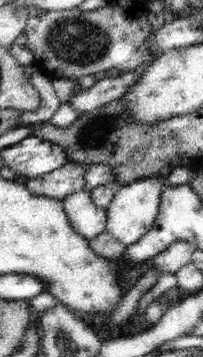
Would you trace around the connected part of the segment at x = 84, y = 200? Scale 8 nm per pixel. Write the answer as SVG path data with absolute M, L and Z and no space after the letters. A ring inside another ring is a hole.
M90 190L77 191L62 198L68 221L72 229L90 241L105 231L107 210L94 205L90 197Z

